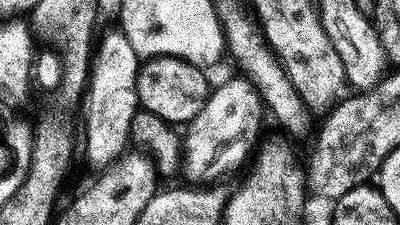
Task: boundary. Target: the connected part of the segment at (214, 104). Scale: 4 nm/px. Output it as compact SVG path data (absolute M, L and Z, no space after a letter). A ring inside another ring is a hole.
M248 78L229 80L212 89L199 114L189 121L183 132L183 172L193 182L217 182L233 172L249 156L249 140L245 132L261 128L263 103L257 88Z

